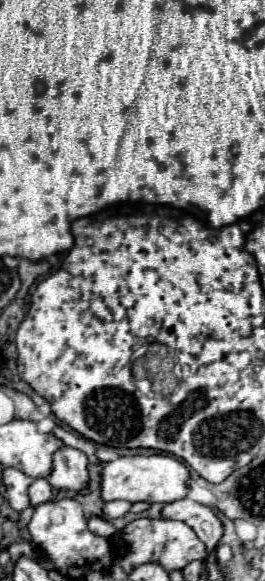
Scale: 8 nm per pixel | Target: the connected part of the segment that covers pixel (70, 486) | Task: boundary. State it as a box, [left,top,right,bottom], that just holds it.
[46,446,88,490]

